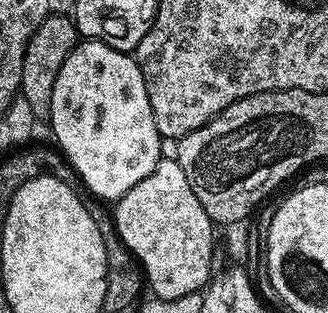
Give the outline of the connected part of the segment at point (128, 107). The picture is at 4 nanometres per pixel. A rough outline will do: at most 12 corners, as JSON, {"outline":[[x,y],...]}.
{"outline":[[84,39],[47,120],[83,188],[119,201],[162,159],[135,56]]}

